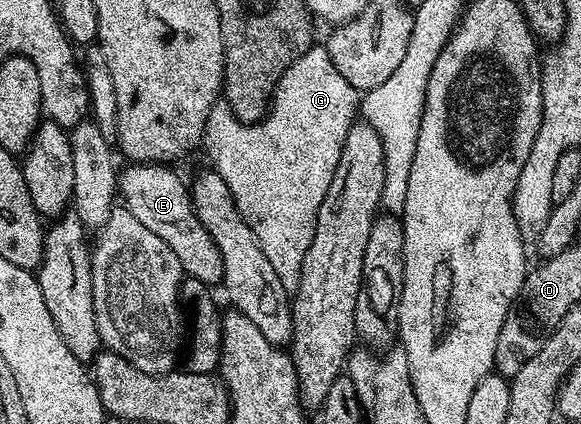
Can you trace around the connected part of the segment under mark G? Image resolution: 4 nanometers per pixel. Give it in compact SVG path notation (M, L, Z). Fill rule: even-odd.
M313 44L297 62L290 64L290 68L286 68L282 80L276 86L276 95L272 97L268 115L261 122L240 122L234 116L234 112L228 106L228 103L223 100L216 102L214 108L210 108L206 131L208 158L212 161L209 163L220 173L222 180L226 180L226 184L234 196L234 204L238 204L238 212L242 212L242 220L246 220L246 224L250 224L250 232L254 232L254 240L258 240L258 248L262 248L266 260L270 260L278 280L282 280L282 288L286 288L289 296L295 294L298 288L298 280L302 280L302 260L306 260L306 248L310 248L310 240L314 240L318 208L322 208L322 200L326 200L326 188L330 188L330 180L334 180L334 168L338 168L338 156L342 156L342 144L346 144L346 132L350 132L352 123L357 121L361 106L361 91L355 90L350 84L346 84L342 72L338 72L338 68L334 68L334 60L330 60L327 45Z

